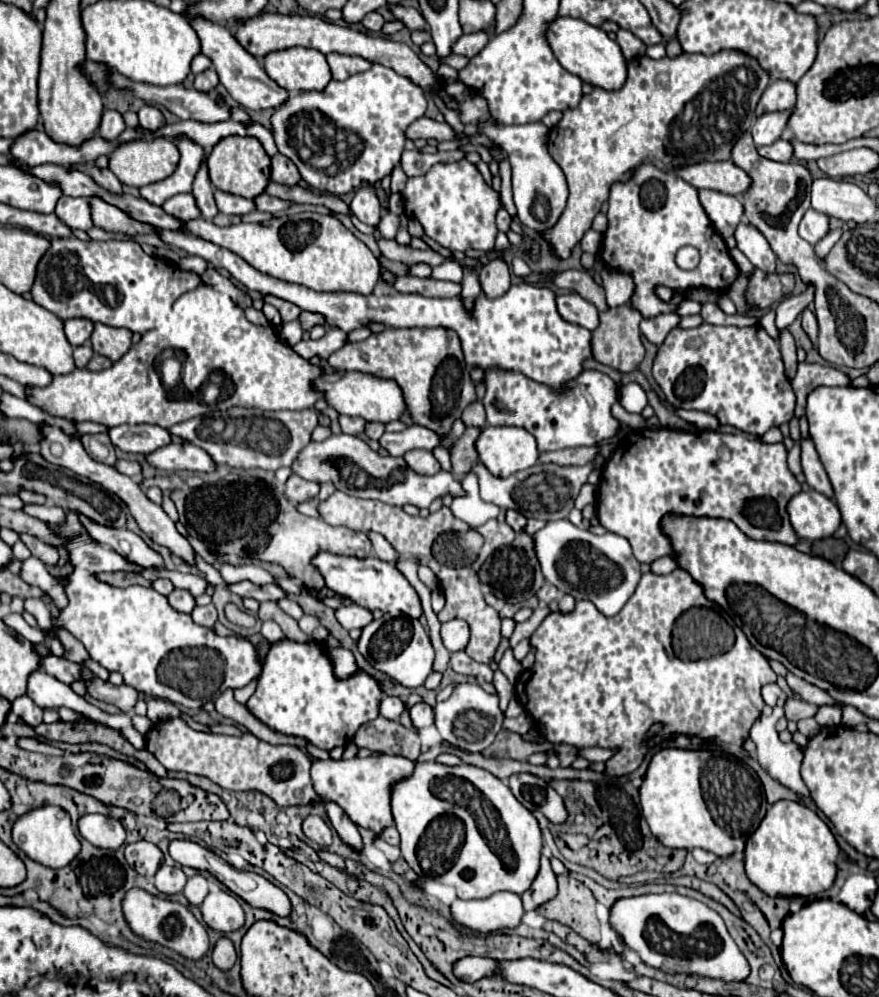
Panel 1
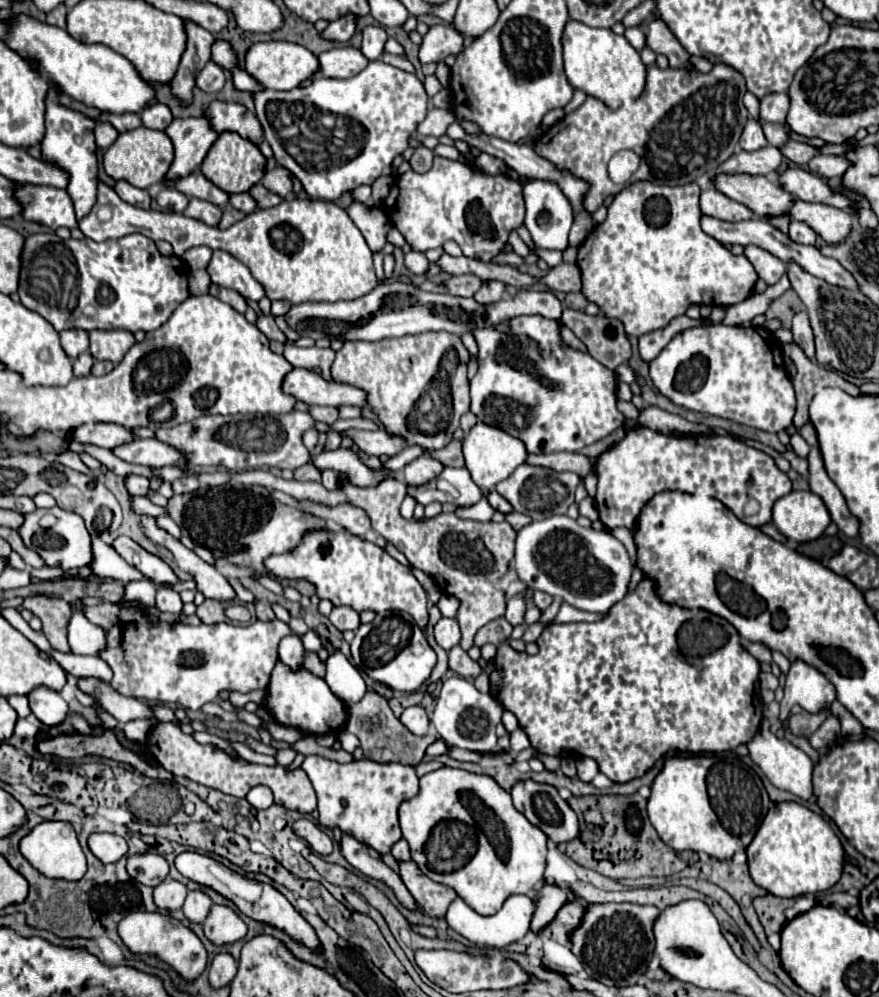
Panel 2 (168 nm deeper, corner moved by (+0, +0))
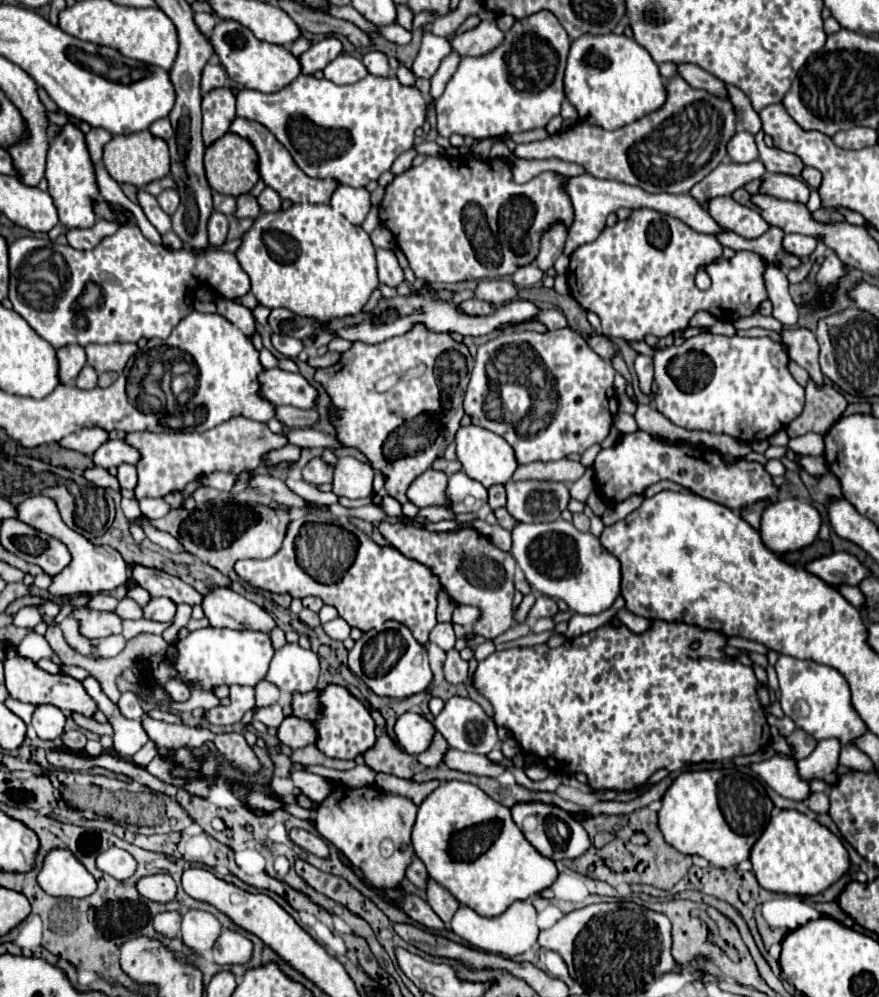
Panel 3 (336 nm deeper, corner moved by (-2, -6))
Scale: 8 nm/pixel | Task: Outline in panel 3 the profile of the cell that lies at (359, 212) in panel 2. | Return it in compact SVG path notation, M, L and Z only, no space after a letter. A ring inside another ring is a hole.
M378 248L376 250L376 260L378 260L378 278L380 278L380 284L396 288L398 284L404 282L402 268L400 268L400 264L398 264L398 260L396 260L392 250Z

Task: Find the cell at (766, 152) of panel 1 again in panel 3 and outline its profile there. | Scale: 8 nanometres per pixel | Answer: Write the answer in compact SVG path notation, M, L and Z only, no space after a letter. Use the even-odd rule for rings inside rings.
M760 160L748 162L748 164L722 162L704 180L700 180L700 184L692 186L690 196L698 202L712 200L718 196L730 196L736 188L742 188L746 182L762 178L764 172L766 170Z

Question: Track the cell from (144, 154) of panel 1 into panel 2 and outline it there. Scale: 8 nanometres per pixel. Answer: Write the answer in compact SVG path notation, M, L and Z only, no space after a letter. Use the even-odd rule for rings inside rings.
M136 128L118 136L118 140L106 150L104 154L104 170L114 180L126 180L132 186L148 188L164 180L170 164L174 160L174 148L170 138L164 132L150 130L150 128Z

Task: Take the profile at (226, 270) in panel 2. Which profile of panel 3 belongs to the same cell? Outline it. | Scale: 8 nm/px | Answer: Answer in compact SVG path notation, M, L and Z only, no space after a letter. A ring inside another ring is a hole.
M134 224L134 226L120 226L116 234L112 236L106 236L96 248L92 250L74 250L70 246L60 246L60 244L54 244L50 242L48 238L34 238L34 236L26 236L26 238L18 238L14 244L10 244L10 288L8 288L8 298L12 302L12 310L18 312L34 330L38 336L42 336L46 342L50 342L54 348L62 348L62 346L68 346L68 344L80 344L80 346L86 346L86 344L92 344L92 342L98 342L98 344L108 344L108 342L138 342L140 338L168 338L170 332L176 328L176 324L188 316L190 312L190 304L192 304L192 290L200 284L200 280L209 280L209 284L216 293L224 298L236 298L236 296L244 296L246 292L250 292L250 280L248 280L248 274L240 268L238 260L234 254L230 252L222 252L222 250L208 250L208 252L202 252L202 254L192 254L188 248L182 248L182 250L168 250L164 246L156 246L152 242L148 242L140 228ZM86 284L98 284L100 286L100 304L98 306L82 306L78 300L80 296L86 292Z

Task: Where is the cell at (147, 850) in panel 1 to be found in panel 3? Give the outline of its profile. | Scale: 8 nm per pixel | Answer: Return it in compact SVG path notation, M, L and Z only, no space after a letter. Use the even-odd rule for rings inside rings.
M168 874L140 878L136 888L144 898L148 898L152 902L166 904L166 902L172 902L176 898L176 882Z

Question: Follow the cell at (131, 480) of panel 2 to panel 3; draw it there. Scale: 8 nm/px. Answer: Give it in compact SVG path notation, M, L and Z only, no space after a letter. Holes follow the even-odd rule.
M120 464L116 478L118 478L122 488L134 490L134 486L136 486L136 466L132 466L132 464Z

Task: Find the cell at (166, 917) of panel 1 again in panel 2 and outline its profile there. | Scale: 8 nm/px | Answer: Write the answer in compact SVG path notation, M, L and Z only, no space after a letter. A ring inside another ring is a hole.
M146 910L130 912L118 924L118 934L134 954L156 954L160 960L168 962L176 972L180 972L180 976L186 980L198 978L206 968L208 952L204 944L188 926L172 918L170 914L162 914L158 910L156 912L146 912Z

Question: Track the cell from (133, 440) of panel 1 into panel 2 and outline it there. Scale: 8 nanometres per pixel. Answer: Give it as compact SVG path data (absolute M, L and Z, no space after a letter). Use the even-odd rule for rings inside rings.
M114 423L83 424L74 428L72 438L82 444L94 444L100 448L114 450L126 442L134 442L136 436L132 430L124 426L114 426Z

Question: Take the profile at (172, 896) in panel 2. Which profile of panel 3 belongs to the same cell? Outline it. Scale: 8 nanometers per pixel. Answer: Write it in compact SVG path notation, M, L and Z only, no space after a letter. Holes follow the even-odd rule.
M162 912L154 918L154 928L158 934L166 938L178 938L180 936L180 920L182 916L178 912Z

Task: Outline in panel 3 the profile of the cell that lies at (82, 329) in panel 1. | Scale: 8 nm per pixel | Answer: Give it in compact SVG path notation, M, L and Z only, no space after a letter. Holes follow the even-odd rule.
M78 344L64 346L64 348L56 350L56 358L58 358L58 378L60 378L60 384L70 384L80 374L80 370L86 364L84 348L78 346Z

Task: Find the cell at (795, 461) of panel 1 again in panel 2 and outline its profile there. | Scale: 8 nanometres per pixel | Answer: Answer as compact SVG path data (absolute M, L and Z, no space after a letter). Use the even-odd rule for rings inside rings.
M792 432L790 446L792 446L794 454L796 454L796 456L800 456L800 458L806 458L806 456L808 456L808 452L810 452L810 446L806 444L806 440L804 440L798 432Z

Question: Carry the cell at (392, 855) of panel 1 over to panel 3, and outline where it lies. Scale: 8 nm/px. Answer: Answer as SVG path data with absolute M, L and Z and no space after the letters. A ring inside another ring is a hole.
M428 880L426 896L428 896L428 904L432 906L432 910L448 924L458 908L458 900L446 888L436 884L434 880Z

